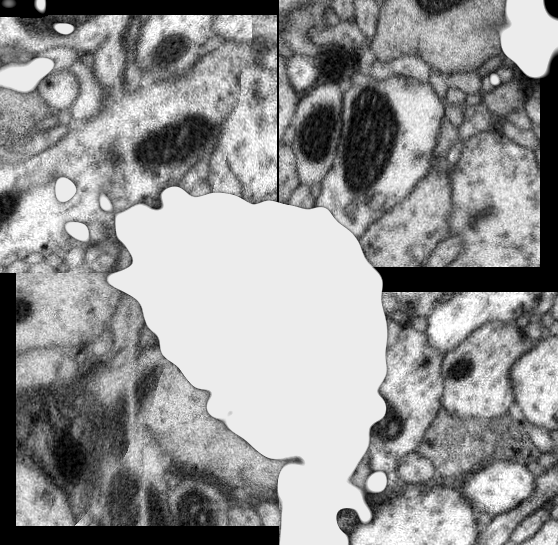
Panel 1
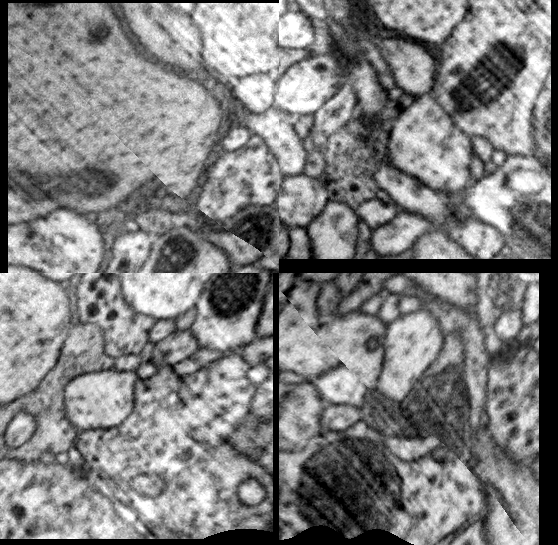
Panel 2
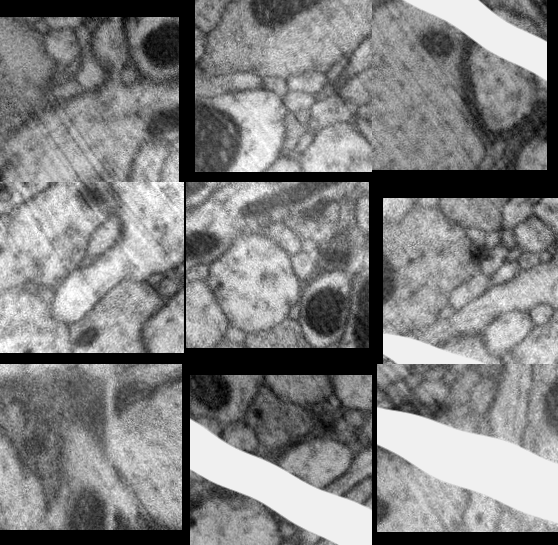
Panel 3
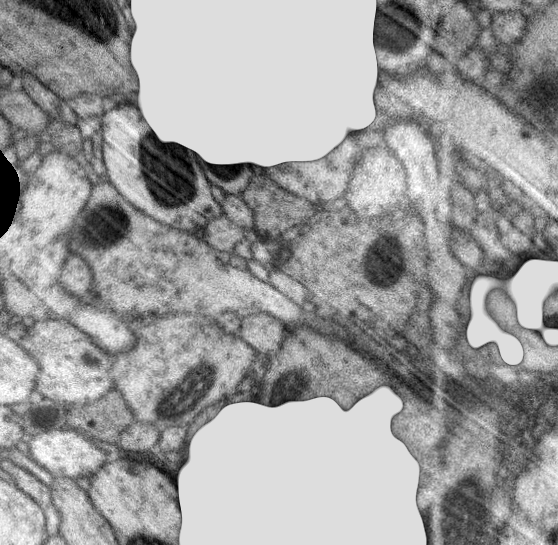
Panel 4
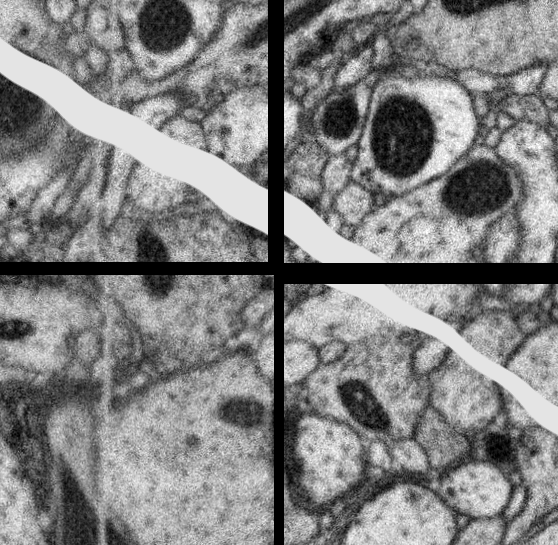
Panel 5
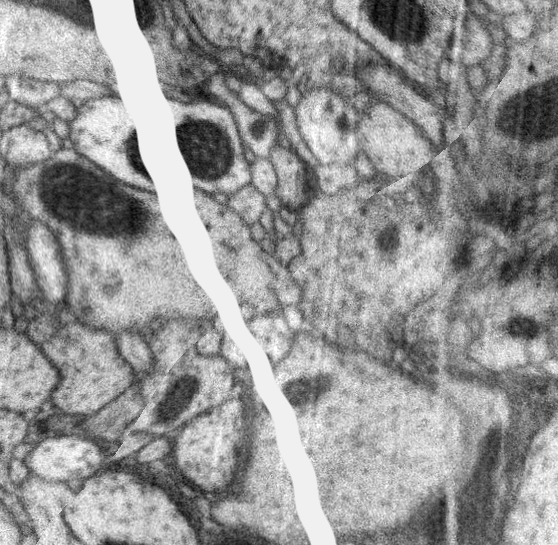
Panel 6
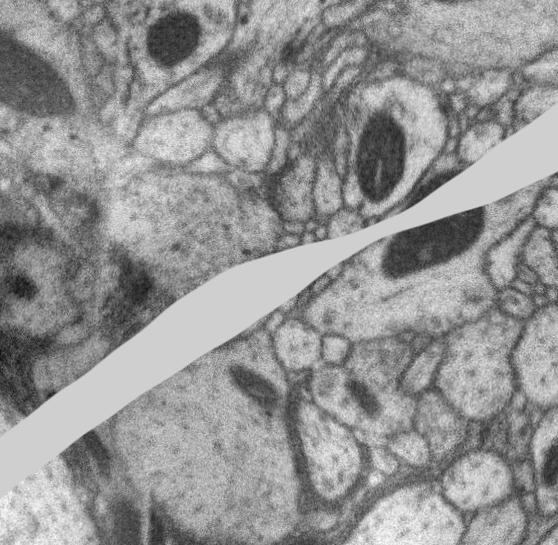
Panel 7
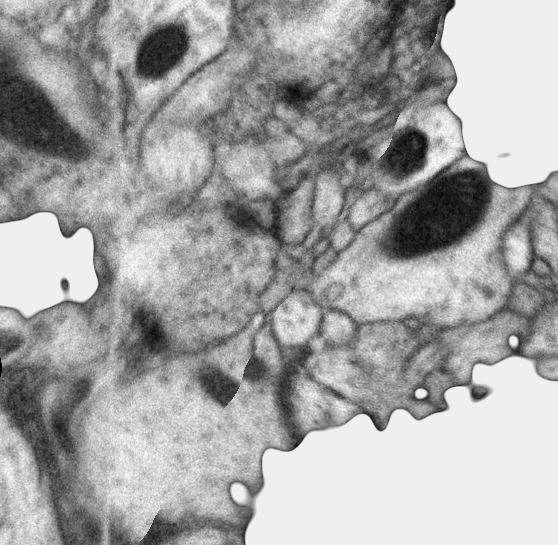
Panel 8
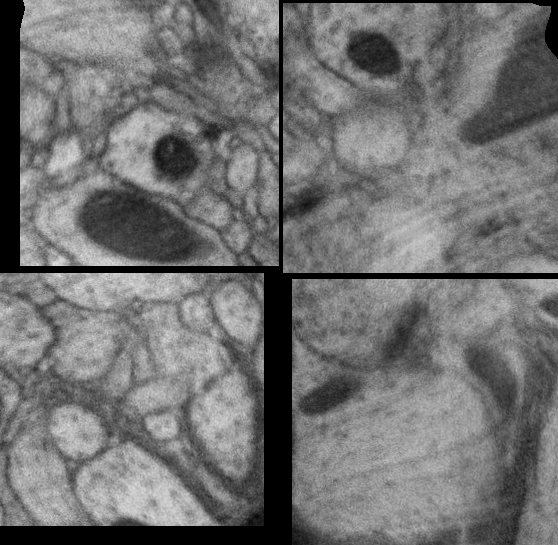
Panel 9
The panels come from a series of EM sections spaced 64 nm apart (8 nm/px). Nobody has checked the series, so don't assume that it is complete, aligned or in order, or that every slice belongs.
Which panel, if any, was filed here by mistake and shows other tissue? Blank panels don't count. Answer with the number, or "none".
2

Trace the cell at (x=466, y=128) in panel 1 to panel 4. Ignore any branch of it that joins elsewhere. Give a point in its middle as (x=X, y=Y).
(x=68, y=138)

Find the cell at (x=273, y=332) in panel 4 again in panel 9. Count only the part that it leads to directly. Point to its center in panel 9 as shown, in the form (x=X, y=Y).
(x=238, y=313)

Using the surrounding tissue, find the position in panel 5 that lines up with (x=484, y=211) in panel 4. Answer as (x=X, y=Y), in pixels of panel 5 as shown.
(x=57, y=225)

